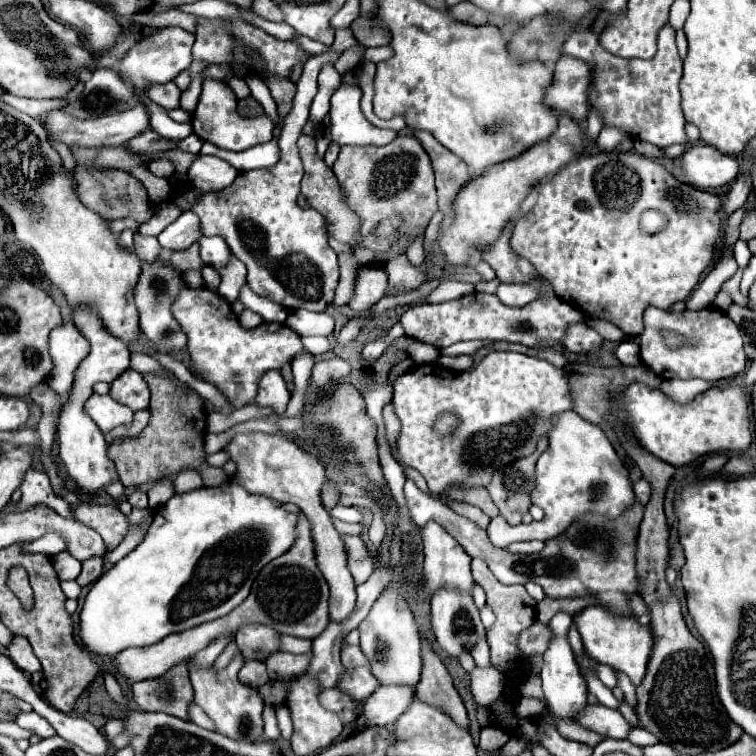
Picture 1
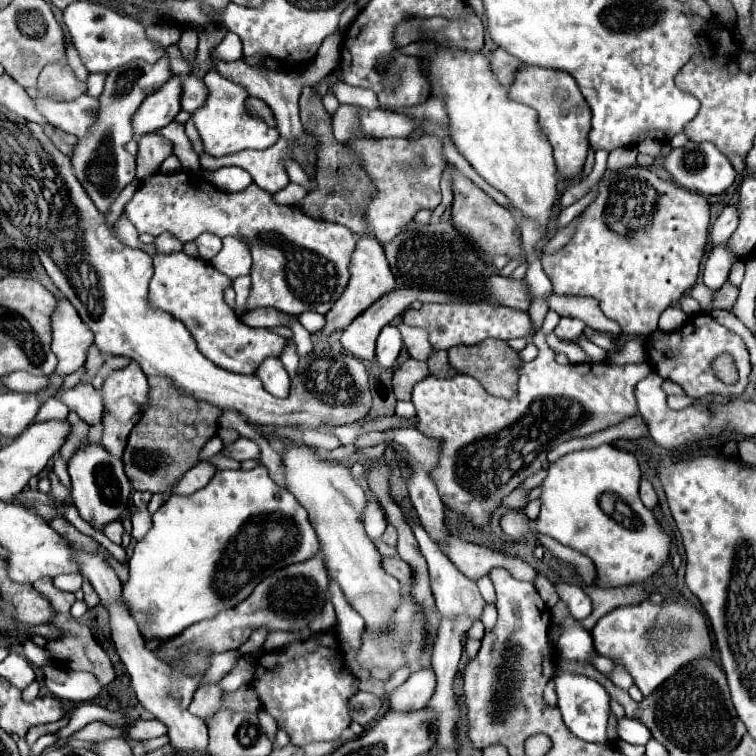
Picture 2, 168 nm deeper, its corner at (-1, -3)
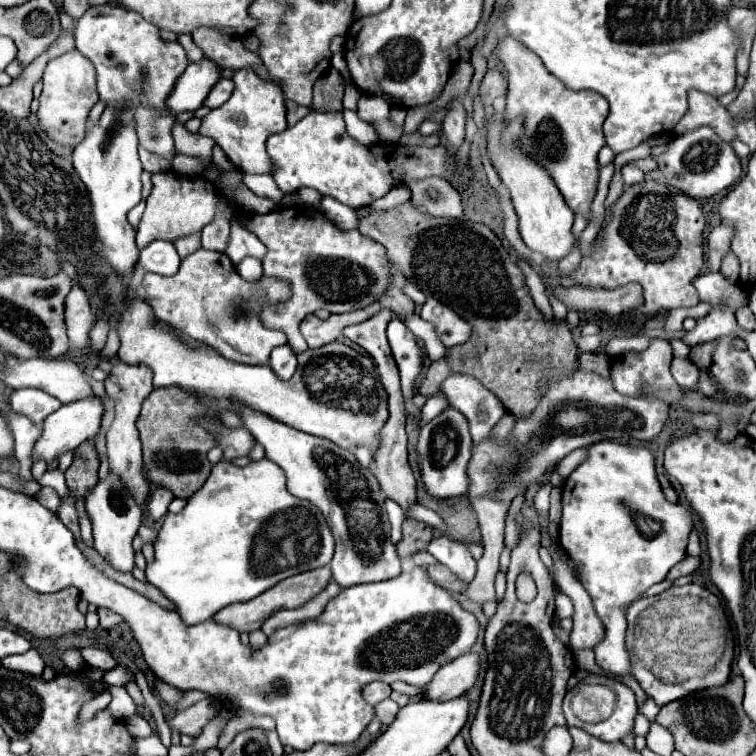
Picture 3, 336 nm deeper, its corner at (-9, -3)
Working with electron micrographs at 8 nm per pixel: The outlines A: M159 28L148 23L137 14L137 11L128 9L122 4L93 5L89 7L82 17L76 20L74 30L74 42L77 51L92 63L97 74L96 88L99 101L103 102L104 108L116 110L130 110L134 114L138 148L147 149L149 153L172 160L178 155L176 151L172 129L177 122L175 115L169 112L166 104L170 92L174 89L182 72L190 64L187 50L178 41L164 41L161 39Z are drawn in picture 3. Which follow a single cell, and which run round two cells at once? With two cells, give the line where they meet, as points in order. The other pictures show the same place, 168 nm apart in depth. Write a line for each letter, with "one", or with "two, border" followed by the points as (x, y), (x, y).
A: one

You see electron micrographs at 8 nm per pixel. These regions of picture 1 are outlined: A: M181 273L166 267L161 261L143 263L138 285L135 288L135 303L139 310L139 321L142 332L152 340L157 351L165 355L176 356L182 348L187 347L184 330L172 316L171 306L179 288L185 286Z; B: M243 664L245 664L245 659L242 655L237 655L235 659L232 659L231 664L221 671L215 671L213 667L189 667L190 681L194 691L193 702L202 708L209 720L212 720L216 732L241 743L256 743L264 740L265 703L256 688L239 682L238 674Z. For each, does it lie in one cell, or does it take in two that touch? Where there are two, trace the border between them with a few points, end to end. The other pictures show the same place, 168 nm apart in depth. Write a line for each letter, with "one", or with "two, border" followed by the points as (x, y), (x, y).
A: one
B: one

